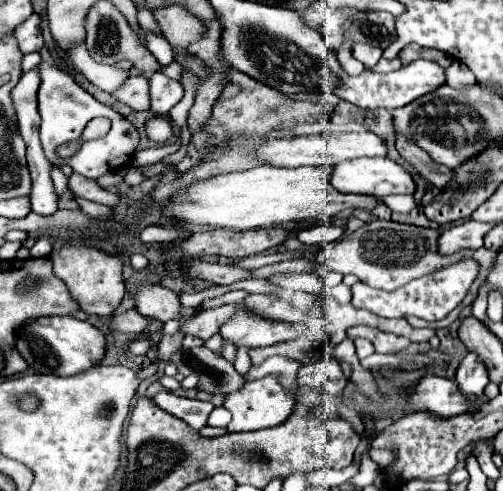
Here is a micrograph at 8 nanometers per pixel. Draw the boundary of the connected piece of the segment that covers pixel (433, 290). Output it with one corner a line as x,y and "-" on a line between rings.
468,257
468,259
462,259
454,265
448,265
448,267
434,271
434,273
418,277
416,281
410,281
408,285
400,287
396,293
378,291
378,289
372,289
364,283
356,283
356,285
352,285
352,305
368,309
368,311
372,311
380,317
386,317
386,319
416,315
426,321
440,321
442,317
446,317
452,309
456,309
462,303
462,299
466,297
470,285
474,283
474,279
478,275
478,269
480,269
478,261

